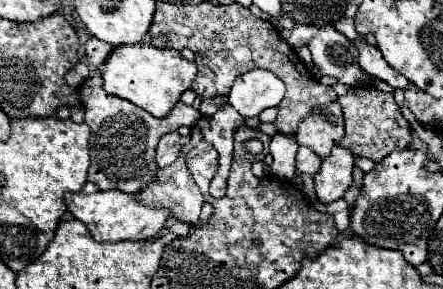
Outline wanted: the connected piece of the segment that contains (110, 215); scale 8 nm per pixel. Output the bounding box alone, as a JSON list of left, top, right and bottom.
[64,190,170,242]

